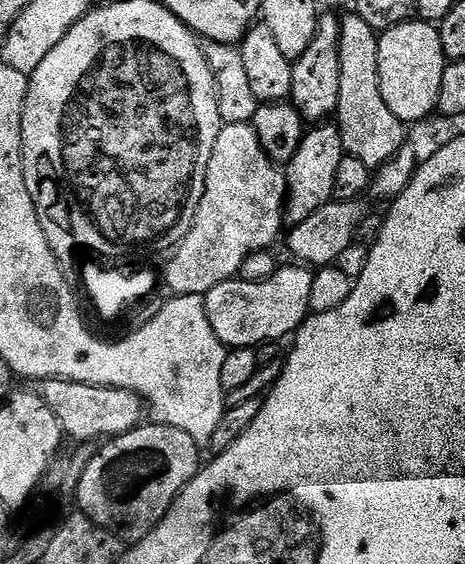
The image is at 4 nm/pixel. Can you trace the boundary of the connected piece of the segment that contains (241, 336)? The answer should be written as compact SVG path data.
M302 264L283 265L279 267L276 274L270 279L266 279L260 284L254 284L241 278L225 280L212 290L206 292L203 297L205 302L205 313L208 322L215 330L216 336L220 338L227 348L258 348L263 344L280 342L281 339L293 335L305 319L307 319L312 292L312 282L314 281L313 271Z

